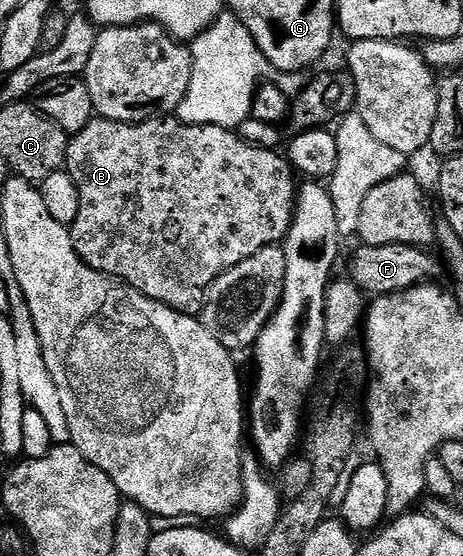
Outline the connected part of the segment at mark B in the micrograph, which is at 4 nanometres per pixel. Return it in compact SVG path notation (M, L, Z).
M175 117L147 119L144 123L134 124L93 118L92 123L86 125L86 129L71 136L68 141L66 170L70 177L74 177L74 185L78 185L78 217L70 228L74 249L82 262L96 271L141 291L146 297L170 309L180 311L184 315L199 316L204 309L204 297L208 294L208 287L214 281L218 281L222 273L234 269L234 265L246 261L246 257L254 257L258 249L283 244L288 236L292 215L296 212L298 175L287 158L278 152L276 149L262 149L250 145L235 130L214 125L190 125Z

